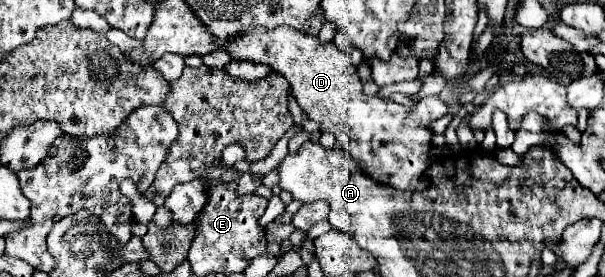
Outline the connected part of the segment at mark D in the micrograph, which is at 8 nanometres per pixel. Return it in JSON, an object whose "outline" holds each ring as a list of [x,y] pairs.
{"outline":[[[252,27],[250,31],[228,39],[222,45],[232,59],[266,63],[292,85],[294,97],[310,119],[320,123],[322,131],[330,131],[342,143],[342,149],[356,161],[362,161],[364,169],[376,177],[386,179],[396,189],[422,189],[424,171],[430,163],[430,123],[446,113],[446,105],[436,93],[426,89],[416,109],[406,109],[400,103],[380,97],[368,97],[362,91],[362,81],[350,57],[342,53],[334,41],[324,43],[316,35],[300,33],[292,27],[262,29]]]}

